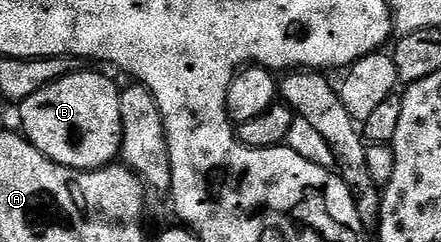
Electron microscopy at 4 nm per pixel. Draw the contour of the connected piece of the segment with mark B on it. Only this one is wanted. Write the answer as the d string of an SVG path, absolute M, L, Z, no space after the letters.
M81 69L47 83L20 104L20 123L25 139L50 161L79 171L109 166L120 154L122 113L118 113L120 87L96 71Z

